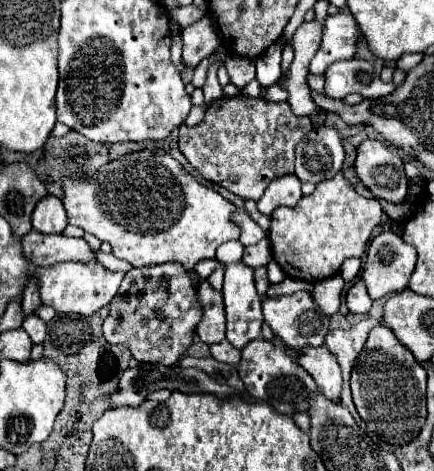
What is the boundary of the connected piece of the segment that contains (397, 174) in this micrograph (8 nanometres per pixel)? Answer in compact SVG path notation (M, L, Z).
M367 138L357 148L355 172L361 182L387 202L403 202L407 196L407 176L401 156L385 142Z

